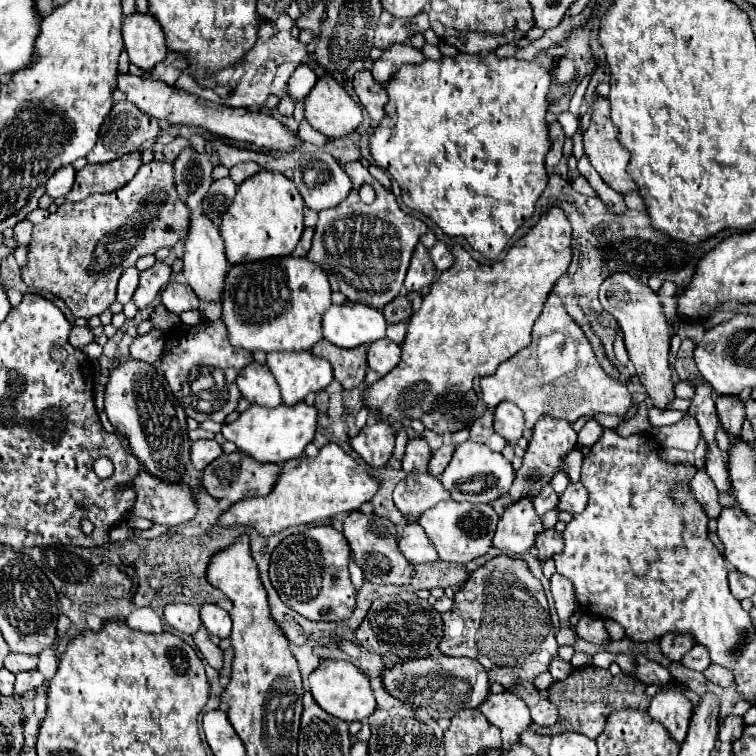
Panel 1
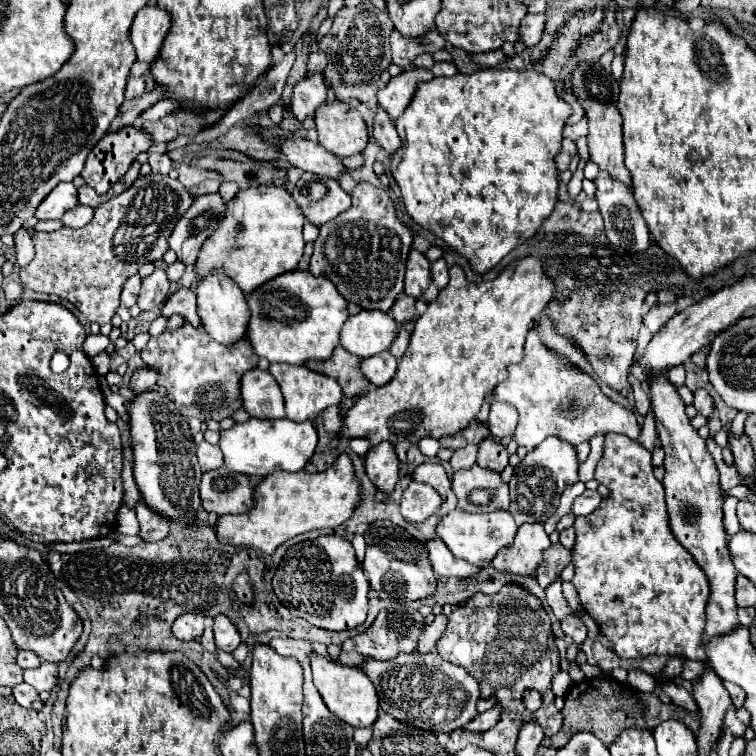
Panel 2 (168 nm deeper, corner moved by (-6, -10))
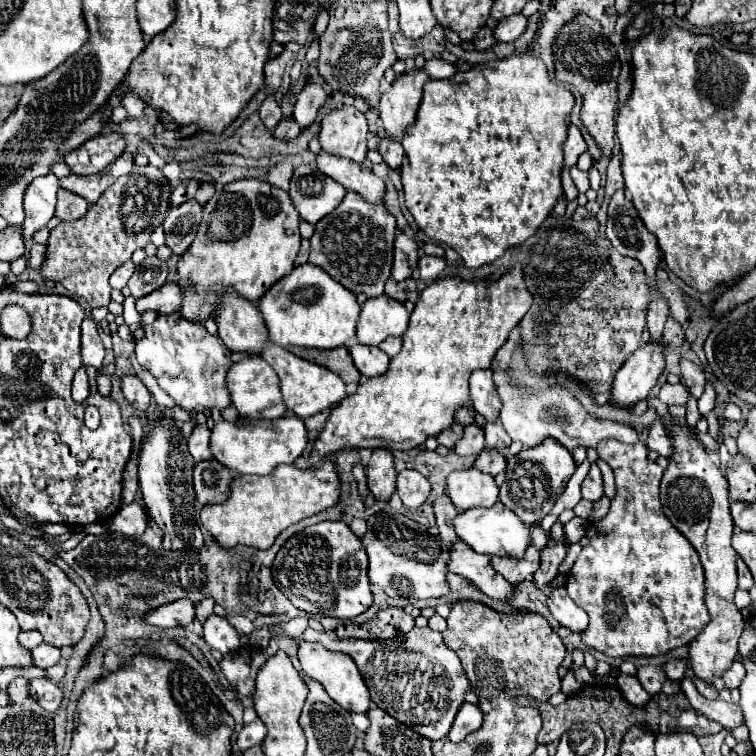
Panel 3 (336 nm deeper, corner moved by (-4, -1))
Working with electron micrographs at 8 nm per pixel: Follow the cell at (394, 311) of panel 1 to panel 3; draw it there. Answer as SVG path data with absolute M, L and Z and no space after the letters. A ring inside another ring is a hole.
M388 279L388 283L386 283L386 295L400 301L400 303L404 303L412 291L416 291L414 279L406 279L406 281L400 281L400 283L394 281L394 279Z

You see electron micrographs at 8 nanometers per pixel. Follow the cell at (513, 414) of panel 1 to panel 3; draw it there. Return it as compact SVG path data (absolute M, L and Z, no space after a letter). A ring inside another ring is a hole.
M480 369L470 377L470 399L476 413L484 415L488 421L498 421L500 417L500 397L496 395L496 387L492 383L492 371Z

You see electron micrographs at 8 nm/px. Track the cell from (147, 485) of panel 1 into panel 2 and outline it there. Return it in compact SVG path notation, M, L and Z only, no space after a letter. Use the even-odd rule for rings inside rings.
M138 502L134 510L138 516L138 524L140 524L138 536L144 542L160 542L162 538L166 538L166 534L170 530L170 520L152 512L144 502Z

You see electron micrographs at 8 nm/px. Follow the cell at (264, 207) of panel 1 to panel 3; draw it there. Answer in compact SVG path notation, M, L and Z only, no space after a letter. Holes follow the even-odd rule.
M240 179L228 183L204 205L196 241L178 261L178 285L184 291L182 317L204 321L214 313L218 297L226 287L234 287L244 299L256 303L268 285L292 271L300 249L300 215L290 195L260 179Z

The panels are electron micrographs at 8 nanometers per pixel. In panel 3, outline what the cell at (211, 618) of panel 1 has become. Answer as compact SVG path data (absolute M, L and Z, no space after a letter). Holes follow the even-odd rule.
M220 615L208 617L208 621L204 623L204 639L212 649L218 649L224 655L240 649L238 631L226 617Z

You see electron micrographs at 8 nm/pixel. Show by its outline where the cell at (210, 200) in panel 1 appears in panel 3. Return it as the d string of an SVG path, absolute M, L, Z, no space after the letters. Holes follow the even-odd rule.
M184 201L182 205L168 211L164 221L164 233L166 233L166 245L172 249L174 255L182 255L190 243L198 235L198 225L202 221L204 207L196 201Z

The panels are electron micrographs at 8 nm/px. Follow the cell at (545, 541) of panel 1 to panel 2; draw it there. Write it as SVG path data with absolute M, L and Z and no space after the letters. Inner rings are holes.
M560 542L552 544L546 552L544 558L536 570L536 580L542 588L550 586L552 582L556 582L560 578L562 568L572 560L572 552L568 548L564 548Z

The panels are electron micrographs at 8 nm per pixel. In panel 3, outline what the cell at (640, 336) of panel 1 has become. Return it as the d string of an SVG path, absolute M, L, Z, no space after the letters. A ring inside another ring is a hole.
M672 419L668 423L668 437L672 439L674 451L670 455L670 463L660 483L660 499L662 499L664 515L692 543L692 547L700 555L706 575L704 599L710 613L708 625L688 645L688 661L692 665L694 675L702 679L706 685L712 685L712 681L716 677L722 677L736 659L738 639L744 629L740 609L734 605L734 591L738 587L738 579L736 579L736 551L730 545L734 525L730 517L728 481L722 475L716 459L708 455L698 435L686 423Z

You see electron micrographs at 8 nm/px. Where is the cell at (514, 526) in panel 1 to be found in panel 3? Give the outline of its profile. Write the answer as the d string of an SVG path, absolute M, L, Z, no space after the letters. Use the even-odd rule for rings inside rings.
M532 525L530 529L534 529L534 539L522 557L492 557L492 567L512 585L532 579L532 575L536 573L536 567L540 565L542 543L548 541L540 525Z

